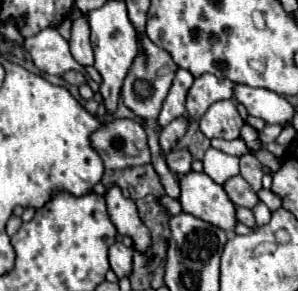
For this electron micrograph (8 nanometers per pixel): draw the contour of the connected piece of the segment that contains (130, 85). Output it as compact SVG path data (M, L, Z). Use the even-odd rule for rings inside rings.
M138 33L138 55L136 59L132 61L132 67L128 69L128 75L122 83L122 101L124 105L142 119L144 123L144 129L146 129L146 135L148 135L148 147L152 151L152 165L164 185L164 191L166 195L178 199L178 177L174 173L170 173L166 161L160 157L160 147L158 147L158 113L160 113L160 107L168 95L168 89L172 85L172 79L176 75L176 69L178 65L172 61L172 55L164 49L160 49L158 45L154 45L144 33Z

